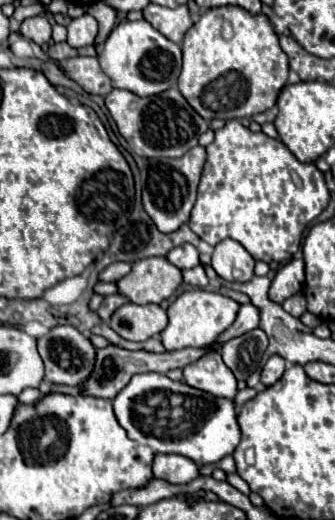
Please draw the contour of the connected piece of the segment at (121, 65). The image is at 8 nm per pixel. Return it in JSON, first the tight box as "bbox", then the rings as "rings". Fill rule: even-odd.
{"bbox":[98,21,182,97],"rings":[[[124,21],[118,23],[104,43],[98,55],[102,71],[112,79],[118,89],[128,89],[138,97],[158,95],[178,83],[182,71],[182,49],[178,43],[166,39],[148,21]]]}

